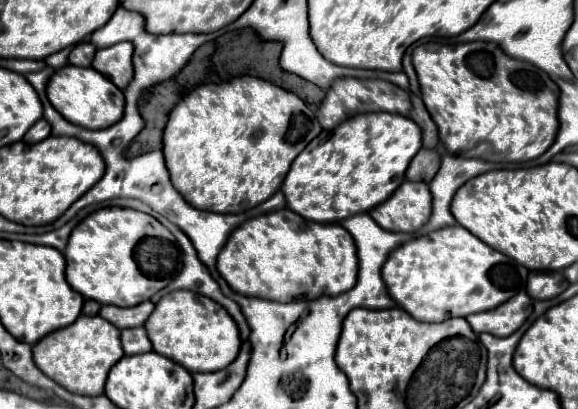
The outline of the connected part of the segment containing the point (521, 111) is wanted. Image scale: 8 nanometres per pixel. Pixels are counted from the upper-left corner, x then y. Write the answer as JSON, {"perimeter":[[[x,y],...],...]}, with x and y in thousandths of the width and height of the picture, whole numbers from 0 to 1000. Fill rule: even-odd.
{"perimeter":[[[739,103],[718,117],[715,161],[725,186],[732,249],[760,313],[763,347],[780,377],[851,394],[915,394],[936,381],[957,352],[967,313],[960,269],[960,235],[967,249],[967,210],[922,156],[881,142],[853,103],[811,103],[784,117]]]}

